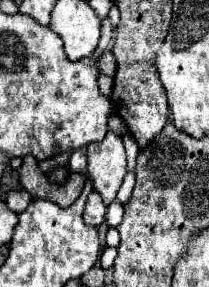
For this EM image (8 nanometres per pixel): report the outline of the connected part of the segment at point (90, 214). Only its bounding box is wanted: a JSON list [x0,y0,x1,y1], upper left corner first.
[83,191,107,227]

